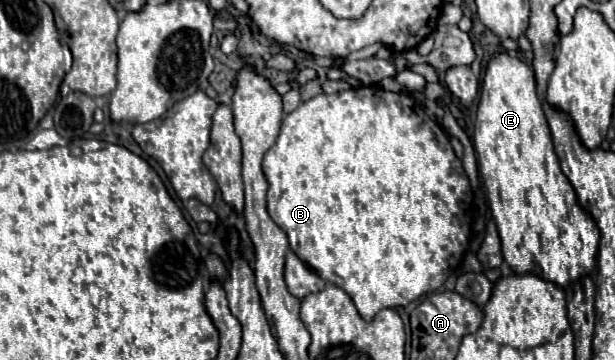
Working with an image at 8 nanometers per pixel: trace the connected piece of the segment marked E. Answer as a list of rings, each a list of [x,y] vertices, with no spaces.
[[[499,53],[487,63],[473,127],[473,147],[477,153],[479,177],[487,189],[491,213],[503,243],[503,259],[507,265],[519,275],[535,273],[561,287],[569,287],[579,277],[591,273],[599,247],[599,229],[595,221],[591,221],[591,215],[579,205],[573,185],[559,167],[541,99],[535,91],[533,69],[523,59]]]

